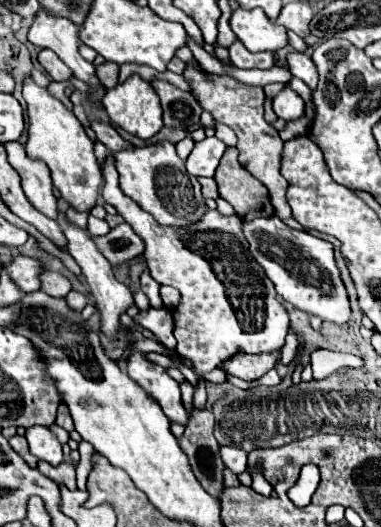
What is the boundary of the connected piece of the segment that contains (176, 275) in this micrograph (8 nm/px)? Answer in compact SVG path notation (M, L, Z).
M108 151L104 163L102 163L102 175L104 175L104 189L102 197L106 203L114 205L116 211L124 217L124 221L134 227L134 233L140 235L144 241L144 257L146 265L150 269L150 275L160 285L172 285L182 293L182 299L174 313L174 337L178 341L176 351L192 363L192 371L198 377L198 385L194 387L194 405L204 407L206 405L206 375L208 371L222 365L226 359L230 359L236 351L244 353L272 353L284 345L284 337L288 333L288 313L276 299L274 283L266 277L262 267L254 261L246 247L246 237L242 235L242 219L238 215L222 215L220 211L208 211L202 221L194 223L192 227L164 227L156 223L156 219L142 211L138 203L134 203L130 197L122 195L122 189L118 187L118 171L114 167L114 155Z

